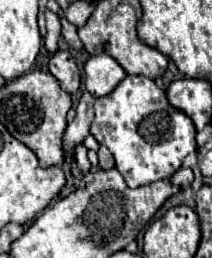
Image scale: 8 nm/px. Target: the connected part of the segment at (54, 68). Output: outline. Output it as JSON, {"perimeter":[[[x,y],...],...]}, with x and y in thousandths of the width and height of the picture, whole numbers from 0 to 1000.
{"perimeter":[[[269,194],[259,209],[241,209],[222,264],[231,264],[231,287],[278,310],[278,326],[307,357],[325,357],[325,364],[363,357],[382,295],[373,295],[373,264],[325,202]]]}

